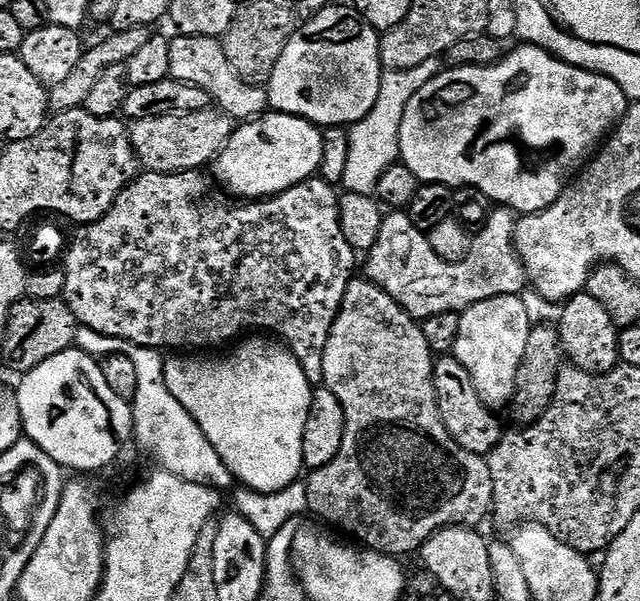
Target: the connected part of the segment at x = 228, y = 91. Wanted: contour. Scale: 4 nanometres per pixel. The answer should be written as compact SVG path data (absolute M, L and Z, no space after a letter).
M188 34L172 37L169 44L169 72L172 78L185 84L197 84L197 88L205 88L212 103L233 120L258 118L268 109L266 89L251 86L241 80L241 76L237 76L237 71L234 70L233 64L229 64L229 56L225 56L225 48L218 38Z

